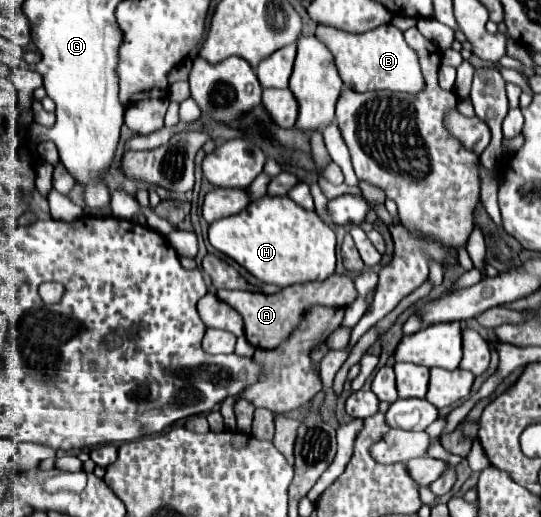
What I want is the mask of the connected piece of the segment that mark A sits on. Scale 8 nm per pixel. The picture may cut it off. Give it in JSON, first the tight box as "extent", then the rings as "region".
{"extent":[216,275,356,349],"region":[[[330,275],[326,281],[318,283],[304,283],[286,287],[274,295],[266,293],[246,293],[246,291],[218,291],[216,293],[220,301],[228,301],[230,307],[234,307],[242,319],[244,319],[244,333],[250,345],[262,347],[262,349],[274,349],[284,341],[290,331],[296,327],[296,323],[302,319],[304,311],[312,305],[330,305],[330,307],[346,307],[356,299],[354,281],[348,275]]]}

